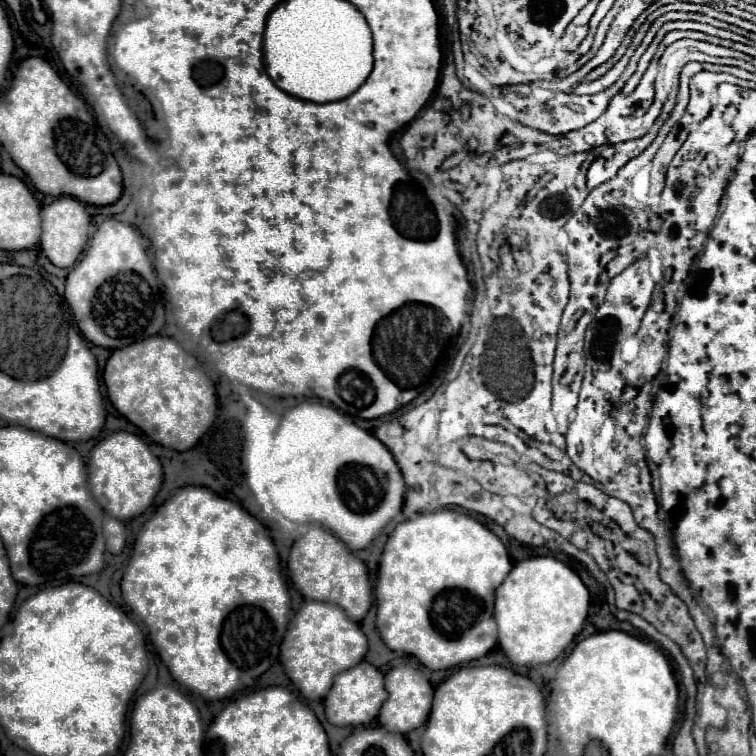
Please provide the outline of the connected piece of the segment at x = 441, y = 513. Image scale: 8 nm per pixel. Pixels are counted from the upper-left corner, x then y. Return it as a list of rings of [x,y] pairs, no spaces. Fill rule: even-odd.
[[[438,510],[438,512],[420,514],[420,516],[412,518],[412,520],[406,520],[402,524],[398,524],[394,528],[394,532],[390,534],[390,538],[386,540],[386,546],[384,546],[384,552],[382,552],[382,560],[380,560],[380,568],[378,568],[376,592],[374,592],[376,594],[376,628],[378,628],[380,636],[382,636],[384,644],[390,650],[416,656],[432,672],[454,668],[458,664],[464,664],[464,662],[478,660],[478,658],[486,656],[496,646],[496,622],[492,618],[492,614],[494,614],[494,592],[502,584],[502,580],[508,576],[510,570],[512,570],[512,564],[510,564],[508,552],[506,552],[504,544],[500,542],[500,538],[496,534],[492,534],[484,524],[480,524],[478,520],[470,518],[464,512],[458,512],[458,510]]]

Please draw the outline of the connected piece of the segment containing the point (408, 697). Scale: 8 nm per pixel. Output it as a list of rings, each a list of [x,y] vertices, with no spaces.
[[[412,666],[392,668],[386,674],[386,692],[388,692],[388,700],[382,704],[380,714],[378,714],[378,722],[384,730],[394,732],[394,734],[408,734],[410,730],[420,728],[426,722],[430,706],[432,706],[434,688],[422,670],[412,668]]]

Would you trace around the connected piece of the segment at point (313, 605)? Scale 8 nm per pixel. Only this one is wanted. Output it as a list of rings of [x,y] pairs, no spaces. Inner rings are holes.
[[[310,600],[290,620],[280,646],[280,656],[286,676],[296,684],[302,696],[308,700],[322,700],[328,694],[334,676],[360,664],[366,650],[368,640],[364,632],[344,614],[340,606]]]

